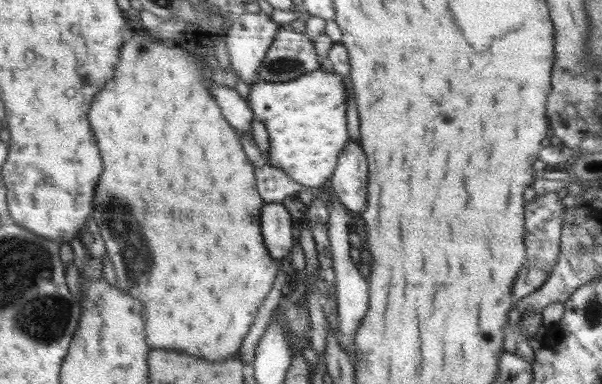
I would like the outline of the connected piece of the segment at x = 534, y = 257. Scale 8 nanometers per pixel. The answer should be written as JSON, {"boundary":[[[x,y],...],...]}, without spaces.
{"boundary":[[[549,191],[544,195],[538,195],[534,202],[524,206],[526,259],[515,277],[511,295],[514,301],[534,293],[550,277],[556,265],[557,257],[561,252],[561,227],[565,208],[561,200],[561,192]]]}

